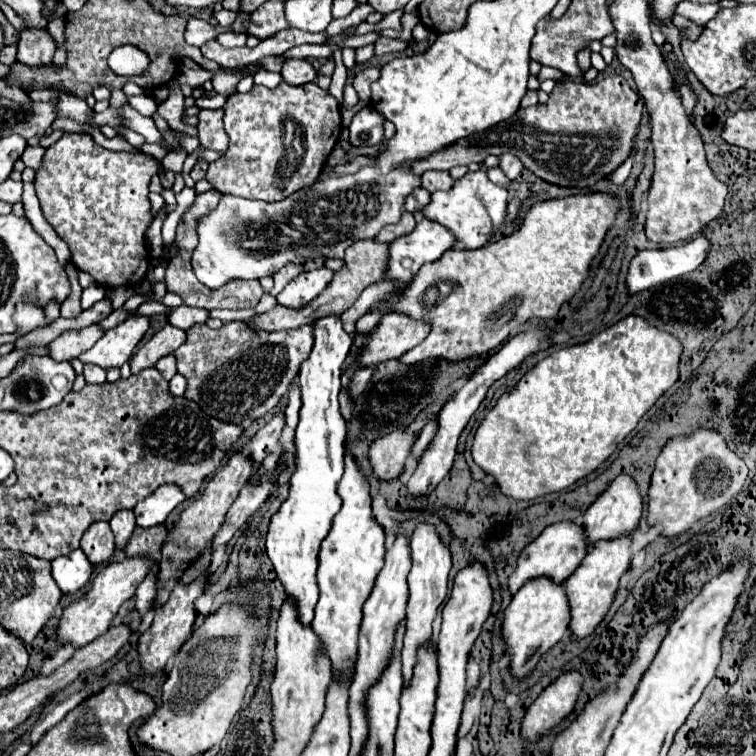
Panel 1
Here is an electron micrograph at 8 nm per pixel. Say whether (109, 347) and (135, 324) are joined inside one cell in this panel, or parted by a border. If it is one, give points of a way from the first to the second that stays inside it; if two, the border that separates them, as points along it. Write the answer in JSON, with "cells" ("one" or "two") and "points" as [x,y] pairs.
{"cells":"one","points":[[123,343]]}

